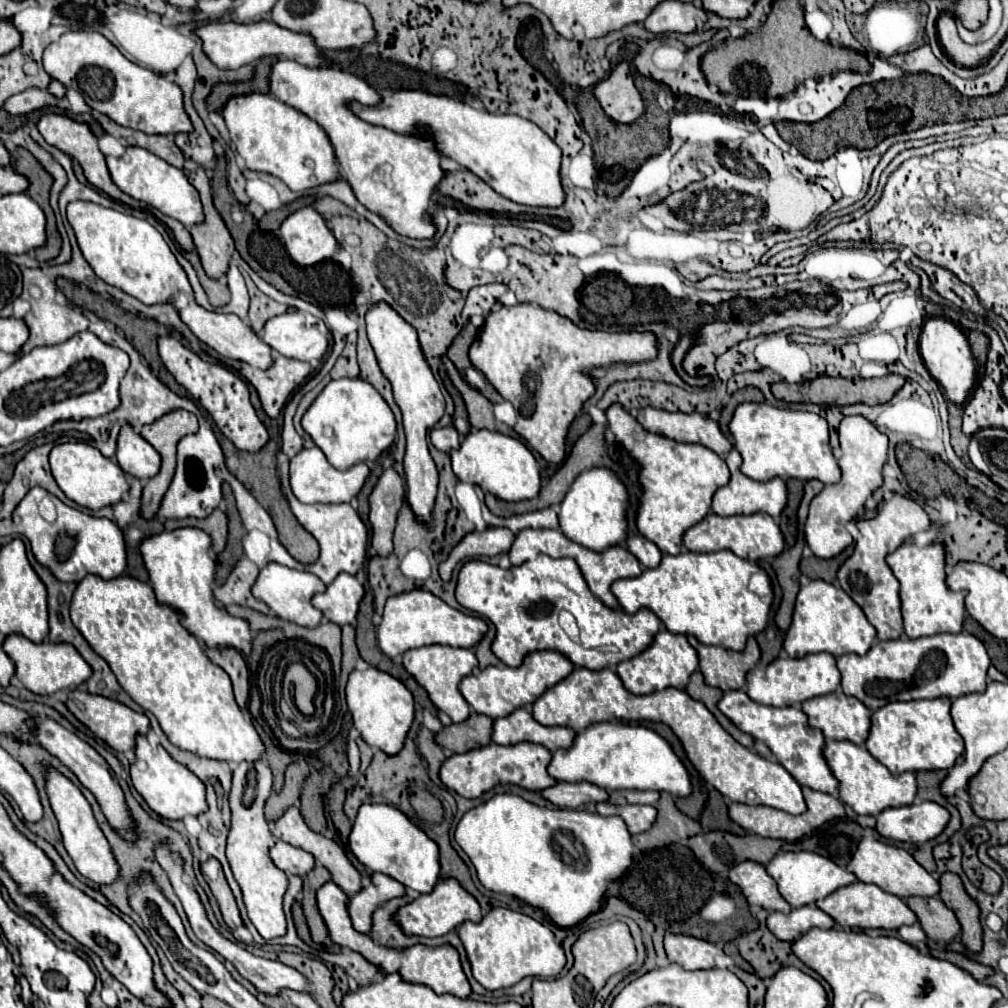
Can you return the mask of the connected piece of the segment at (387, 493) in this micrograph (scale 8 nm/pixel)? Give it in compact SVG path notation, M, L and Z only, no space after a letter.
M385 468L369 494L369 522L373 528L371 546L379 556L389 556L393 552L393 530L397 512L403 504L403 496L405 480L393 468Z

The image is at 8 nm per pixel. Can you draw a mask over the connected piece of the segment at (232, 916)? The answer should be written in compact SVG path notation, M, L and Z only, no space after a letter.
M209 858L201 864L201 872L203 872L203 878L207 880L209 888L213 890L217 902L219 902L219 908L223 912L223 918L227 922L229 928L237 928L237 926L243 926L243 920L241 920L241 914L239 914L239 908L237 908L237 902L235 902L235 896L225 880L225 874L223 874L223 868L219 864L219 860L215 858Z

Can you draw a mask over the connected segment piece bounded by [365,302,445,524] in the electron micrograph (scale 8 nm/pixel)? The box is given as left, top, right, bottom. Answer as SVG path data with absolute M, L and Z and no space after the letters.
M377 302L365 314L367 336L371 348L375 350L379 368L393 388L395 404L403 414L403 428L407 434L407 452L405 452L405 480L407 480L407 504L415 514L417 522L429 522L435 508L439 474L437 466L427 448L427 430L433 428L445 414L445 400L439 390L439 384L423 356L417 330L407 324L387 302Z

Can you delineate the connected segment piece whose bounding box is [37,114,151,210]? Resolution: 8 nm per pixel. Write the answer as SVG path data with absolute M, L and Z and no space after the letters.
M45 114L45 116L41 116L41 120L39 120L37 126L39 126L39 132L43 134L43 138L45 138L51 146L57 146L59 150L67 152L71 158L75 158L75 160L81 162L87 180L89 180L95 188L103 190L103 192L109 194L113 200L119 200L119 202L123 202L123 204L127 204L127 206L131 206L131 208L151 210L151 206L145 206L145 202L133 200L129 194L125 194L125 192L111 180L109 168L107 168L107 164L105 164L105 156L103 156L103 152L101 152L99 146L97 146L97 136L89 130L87 124L75 122L75 120L67 118L67 116L61 116L61 114Z

